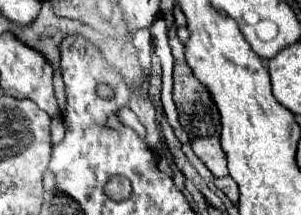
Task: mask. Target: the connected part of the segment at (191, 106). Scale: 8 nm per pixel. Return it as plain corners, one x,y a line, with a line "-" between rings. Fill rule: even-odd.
175,27
169,31
169,45
171,45
171,51
173,51
173,59
175,59
175,69
173,69
173,101
175,101
177,111
179,111
181,127
187,131
189,143
191,143
191,147
195,151
195,155
207,165
207,169
215,177
225,177
229,173
227,173
225,153
223,153
223,149
219,145
219,135
221,135
219,111
217,111
215,103
211,101
207,89
189,71
189,67
185,63
185,55
183,55
183,43
177,39

